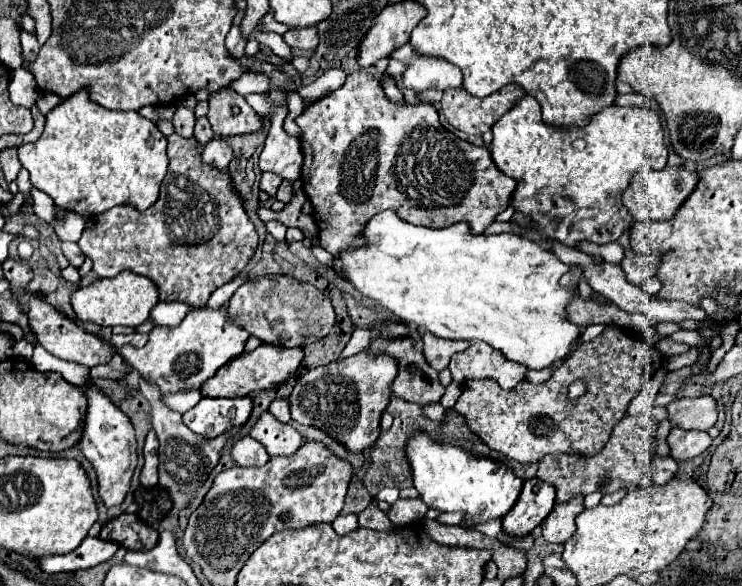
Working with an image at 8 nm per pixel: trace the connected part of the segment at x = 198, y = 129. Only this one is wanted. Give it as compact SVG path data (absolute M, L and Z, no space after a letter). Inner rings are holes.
M199 118L197 120L197 124L195 124L195 140L199 142L199 144L207 144L209 140L213 140L215 138L215 134L213 134L213 130L211 130L211 124L205 120L205 118Z

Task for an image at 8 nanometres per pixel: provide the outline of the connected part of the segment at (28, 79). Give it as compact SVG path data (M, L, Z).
M17 68L11 72L9 78L11 80L9 80L8 91L13 104L31 109L39 96L31 72L25 68Z

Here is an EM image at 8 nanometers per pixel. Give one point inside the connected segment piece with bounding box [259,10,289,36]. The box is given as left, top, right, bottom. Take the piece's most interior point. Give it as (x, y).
(268, 24)

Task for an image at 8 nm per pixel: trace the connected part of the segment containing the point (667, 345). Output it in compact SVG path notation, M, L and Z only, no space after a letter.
M665 337L659 340L655 344L655 347L662 355L666 357L680 355L690 349L690 346L688 346L687 344L675 342L669 337Z

